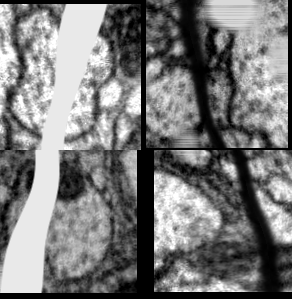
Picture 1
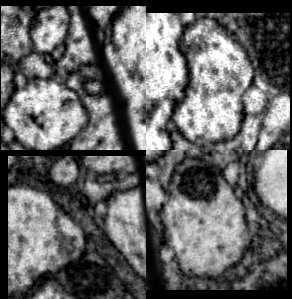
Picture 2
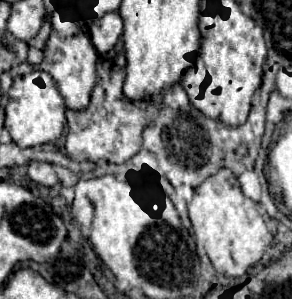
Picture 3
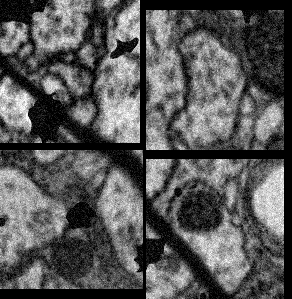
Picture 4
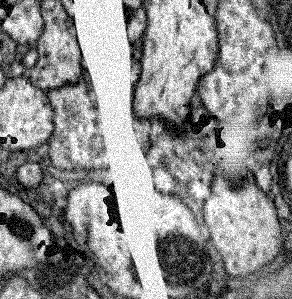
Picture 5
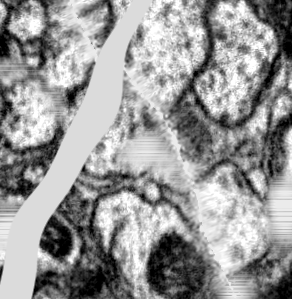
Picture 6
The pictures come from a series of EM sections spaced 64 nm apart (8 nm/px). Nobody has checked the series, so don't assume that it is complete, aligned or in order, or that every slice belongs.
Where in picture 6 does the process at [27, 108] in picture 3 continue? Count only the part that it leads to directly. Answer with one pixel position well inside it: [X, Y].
[33, 120]

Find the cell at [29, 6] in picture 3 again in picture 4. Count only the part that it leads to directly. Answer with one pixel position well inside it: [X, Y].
[15, 27]

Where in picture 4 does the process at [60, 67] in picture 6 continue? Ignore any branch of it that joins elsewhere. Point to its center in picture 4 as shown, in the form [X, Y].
[63, 9]

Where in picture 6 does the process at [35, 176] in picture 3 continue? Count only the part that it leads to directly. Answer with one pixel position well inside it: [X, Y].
[36, 174]

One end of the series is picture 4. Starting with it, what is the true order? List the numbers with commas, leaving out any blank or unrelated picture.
4, 2, 1, 5, 6, 3

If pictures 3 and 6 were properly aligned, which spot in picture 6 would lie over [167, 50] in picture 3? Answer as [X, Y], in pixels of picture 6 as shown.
[173, 47]

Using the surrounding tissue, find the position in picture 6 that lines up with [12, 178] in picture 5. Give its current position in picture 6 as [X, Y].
[17, 177]

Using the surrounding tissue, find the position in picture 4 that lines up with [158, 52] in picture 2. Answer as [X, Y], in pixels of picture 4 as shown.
[160, 56]

